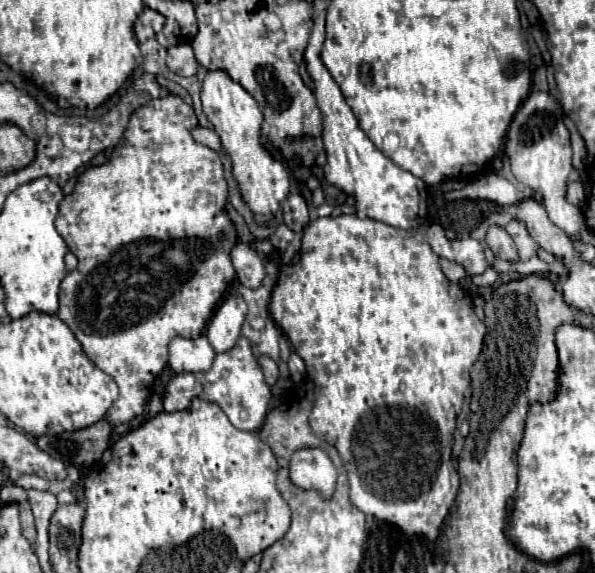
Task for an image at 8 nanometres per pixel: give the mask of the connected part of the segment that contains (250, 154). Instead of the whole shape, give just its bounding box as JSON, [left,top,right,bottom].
[202,70,290,226]

